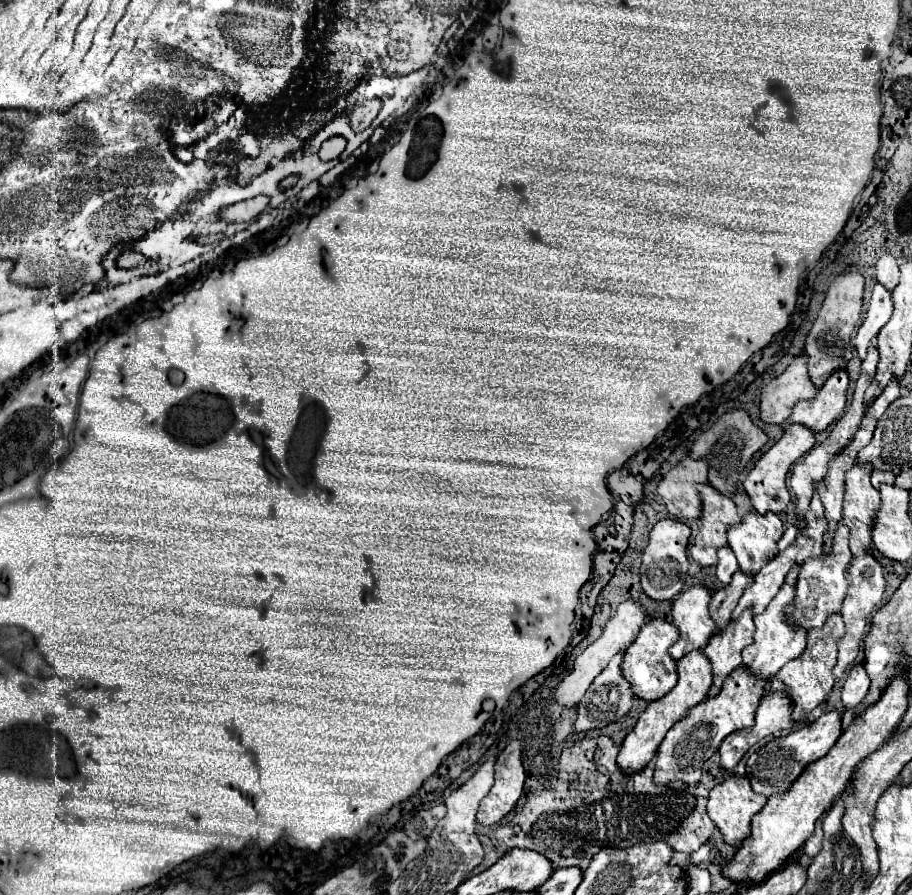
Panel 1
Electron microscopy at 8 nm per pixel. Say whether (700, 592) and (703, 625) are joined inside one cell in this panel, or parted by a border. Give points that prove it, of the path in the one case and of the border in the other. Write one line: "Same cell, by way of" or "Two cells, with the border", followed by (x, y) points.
Same cell, by way of (700, 625)

